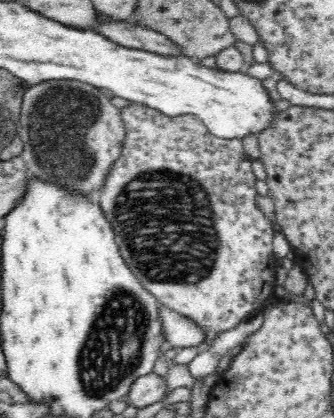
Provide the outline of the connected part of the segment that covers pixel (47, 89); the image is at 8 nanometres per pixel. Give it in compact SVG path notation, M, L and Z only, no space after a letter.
M75 80L44 81L27 89L22 99L16 120L18 132L24 143L23 152L19 157L27 167L28 176L57 184L85 198L90 198L93 191L100 192L110 167L117 161L117 158L121 157L123 149L126 129L120 109L111 104L111 100L101 92L100 88Z

